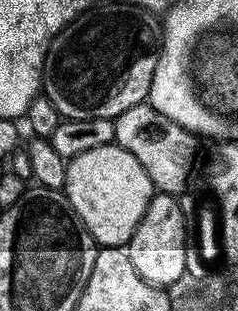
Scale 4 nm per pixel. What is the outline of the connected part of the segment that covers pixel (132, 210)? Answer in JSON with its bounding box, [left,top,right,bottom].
[65,143,153,247]

